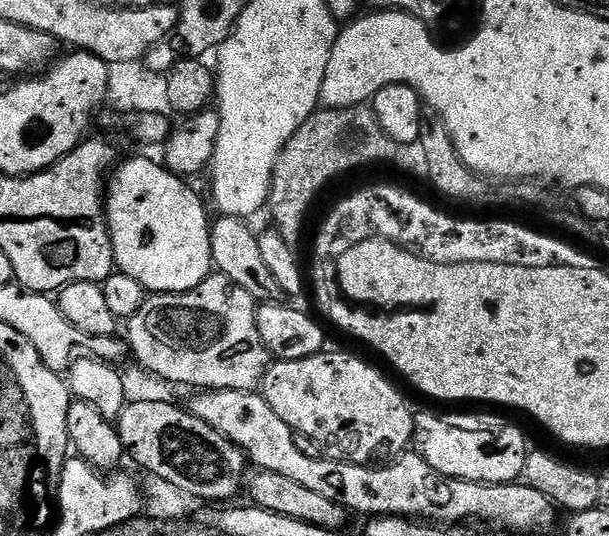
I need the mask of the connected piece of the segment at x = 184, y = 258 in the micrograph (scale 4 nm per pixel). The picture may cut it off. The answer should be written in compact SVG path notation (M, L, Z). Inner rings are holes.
M130 159L127 163L119 162L113 168L108 179L106 189L106 223L110 226L110 240L114 246L114 265L121 274L133 277L135 281L140 281L144 285L147 293L157 293L159 295L179 295L185 291L196 289L202 282L212 274L214 258L212 257L212 245L210 244L210 229L212 226L211 216L206 216L206 207L202 204L202 199L189 187L187 180L181 175L175 175L161 162L153 163L150 159Z

